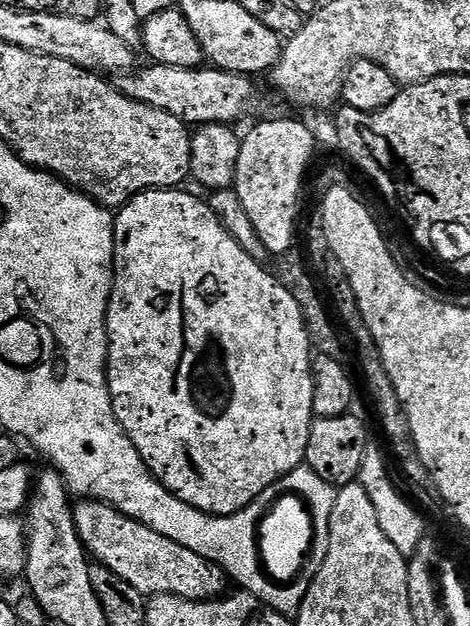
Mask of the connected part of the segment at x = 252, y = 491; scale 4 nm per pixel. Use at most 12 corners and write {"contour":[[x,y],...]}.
{"contour":[[183,188],[114,215],[113,412],[236,514],[304,465],[287,287]]}

